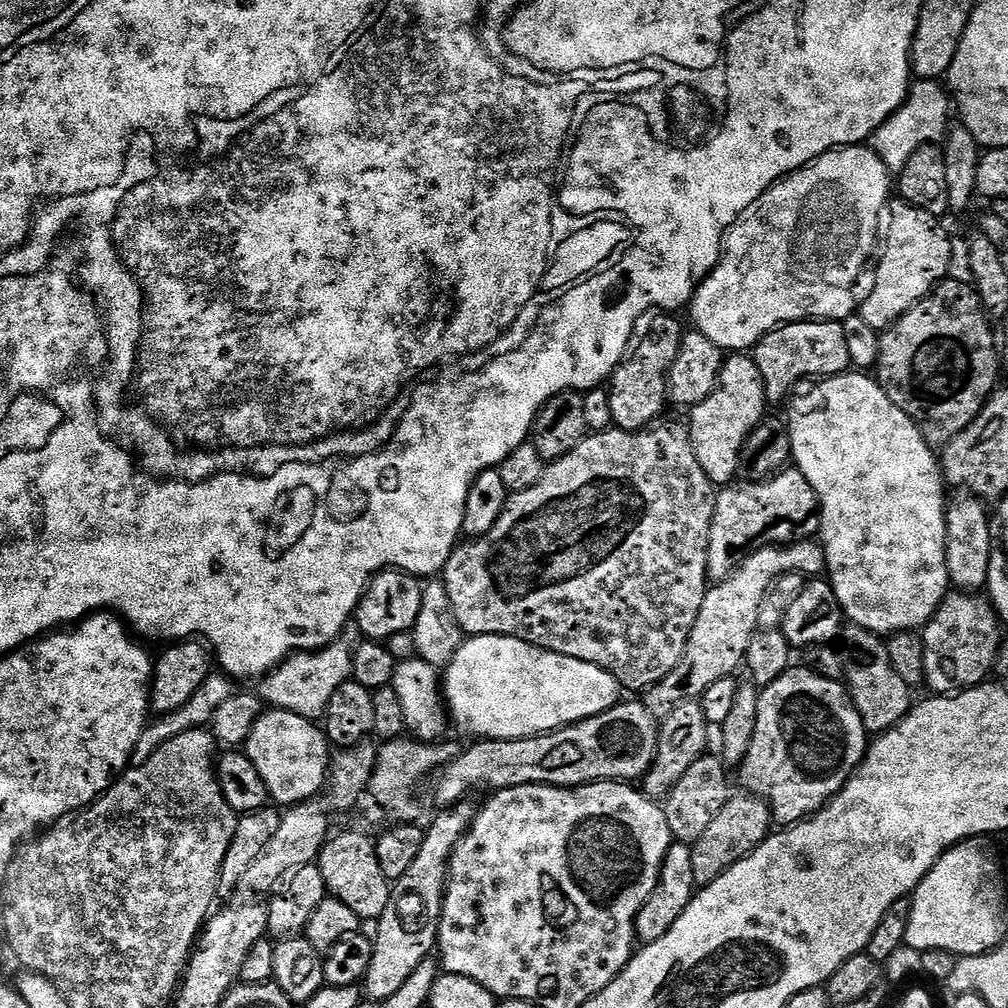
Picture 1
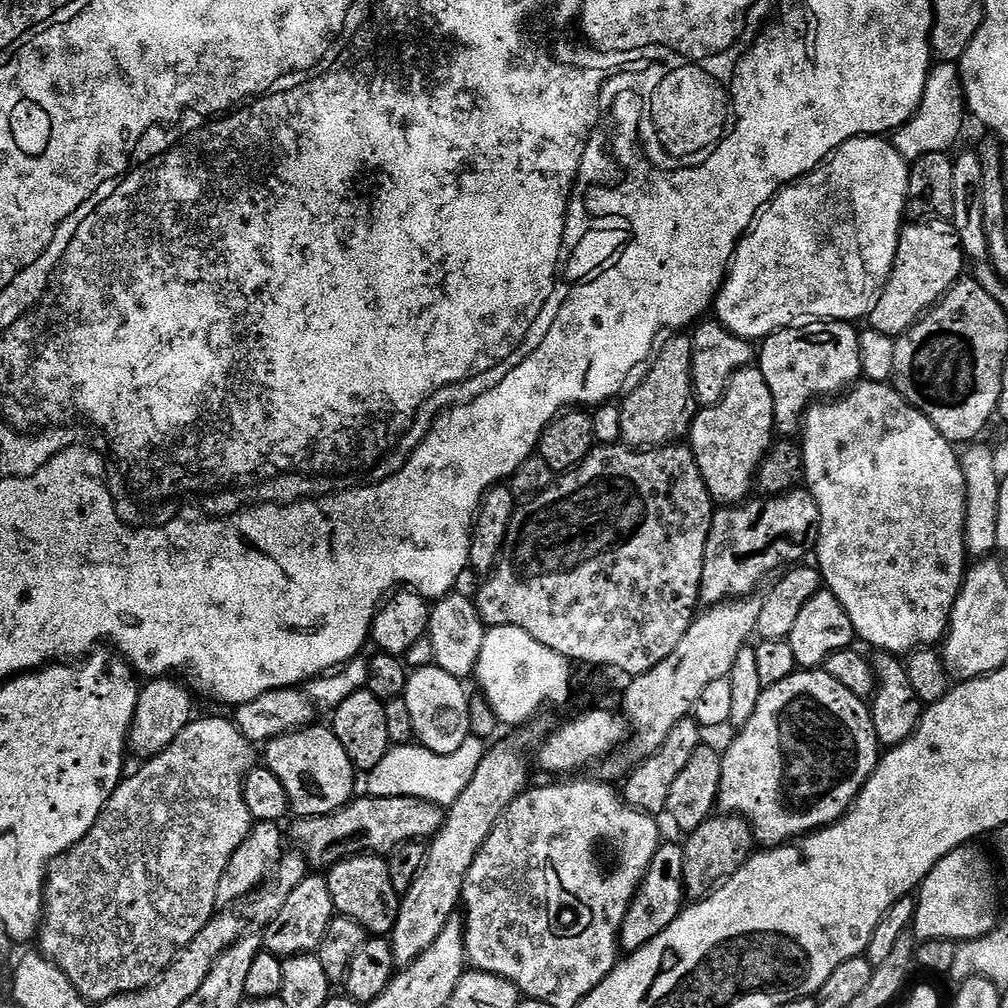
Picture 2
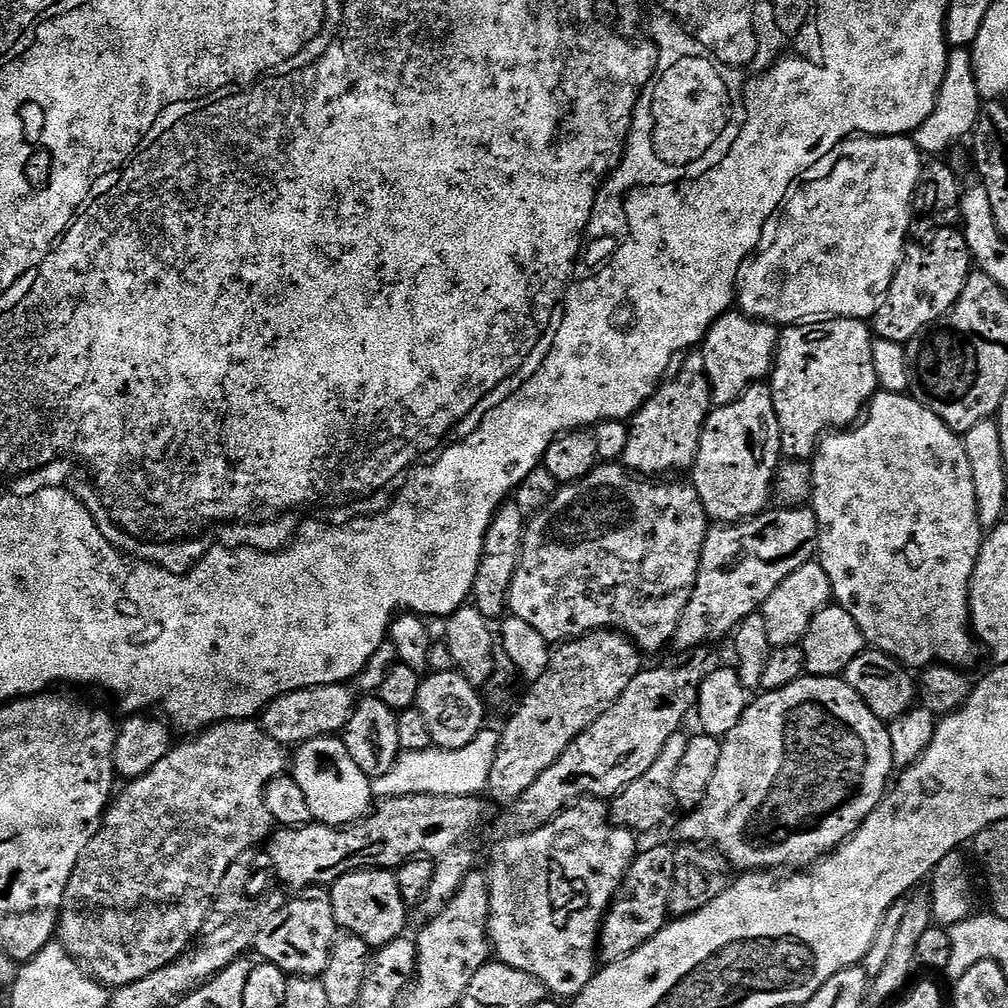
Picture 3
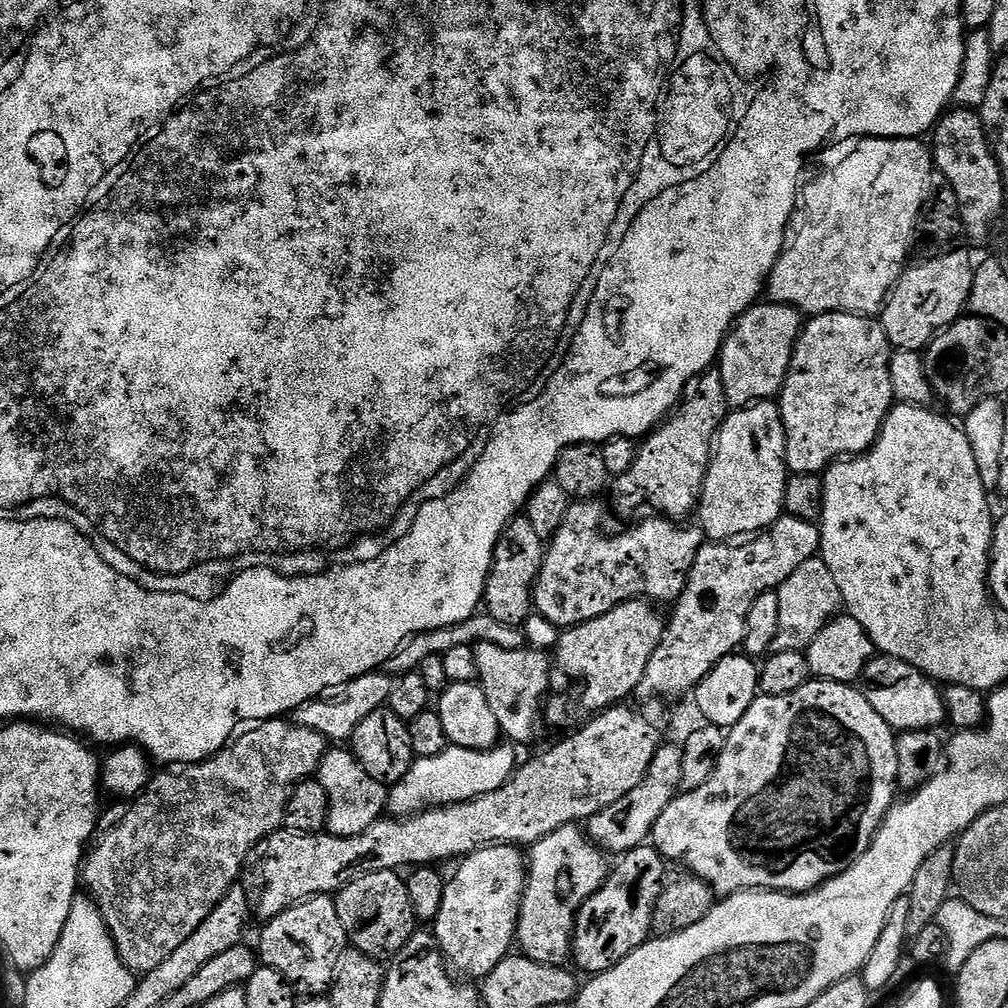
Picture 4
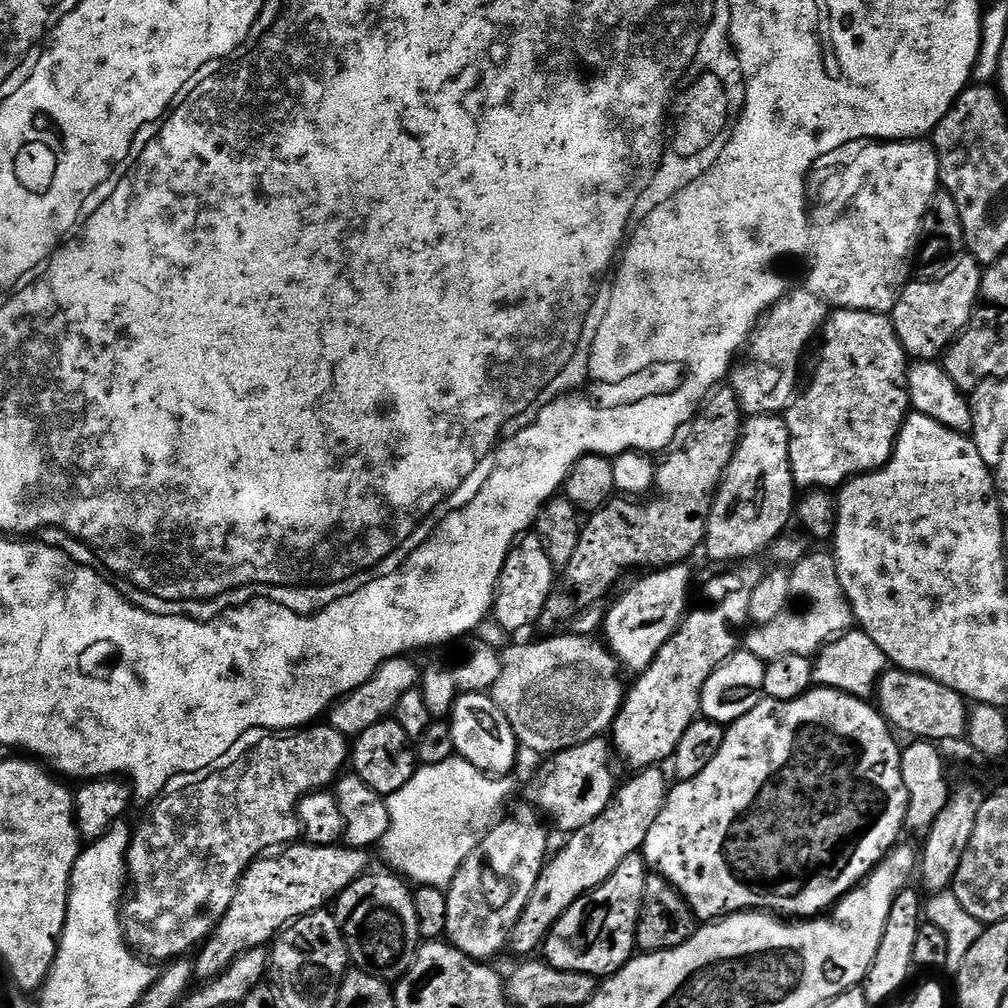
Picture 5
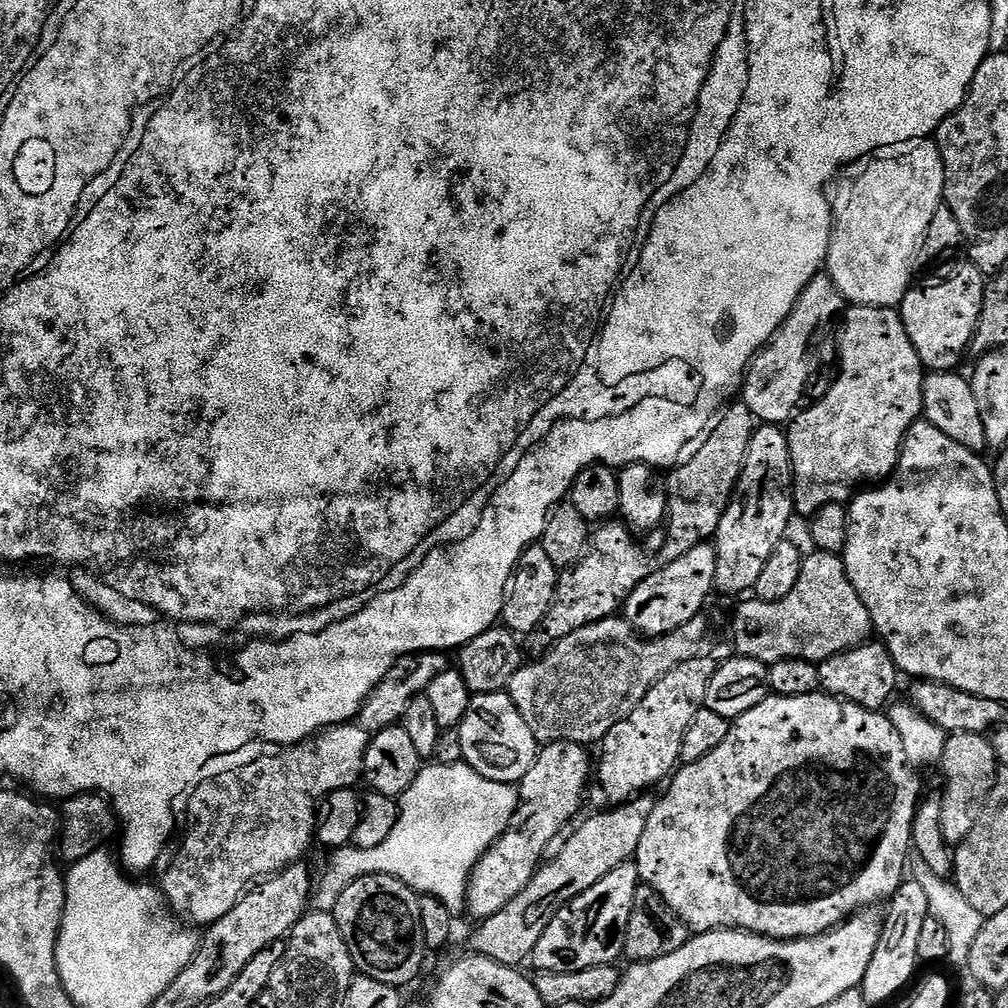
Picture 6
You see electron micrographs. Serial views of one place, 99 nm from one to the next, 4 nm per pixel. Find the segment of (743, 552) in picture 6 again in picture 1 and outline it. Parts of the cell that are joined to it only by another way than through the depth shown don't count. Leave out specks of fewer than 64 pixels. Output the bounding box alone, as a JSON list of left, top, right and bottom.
[686,354,768,486]

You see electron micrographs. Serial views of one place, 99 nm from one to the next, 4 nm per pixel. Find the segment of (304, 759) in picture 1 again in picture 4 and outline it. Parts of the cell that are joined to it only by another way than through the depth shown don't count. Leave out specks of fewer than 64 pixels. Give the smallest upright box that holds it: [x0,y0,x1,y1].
[315,746,389,836]

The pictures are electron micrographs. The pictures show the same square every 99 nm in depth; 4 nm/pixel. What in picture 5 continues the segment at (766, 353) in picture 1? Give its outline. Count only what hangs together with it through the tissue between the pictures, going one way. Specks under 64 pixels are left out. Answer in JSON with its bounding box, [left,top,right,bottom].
[786,308,910,489]

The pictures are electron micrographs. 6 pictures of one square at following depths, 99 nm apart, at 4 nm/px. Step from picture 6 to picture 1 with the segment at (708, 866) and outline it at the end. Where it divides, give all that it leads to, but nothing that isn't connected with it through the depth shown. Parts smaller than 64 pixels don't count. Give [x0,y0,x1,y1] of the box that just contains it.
[738,666,870,826]

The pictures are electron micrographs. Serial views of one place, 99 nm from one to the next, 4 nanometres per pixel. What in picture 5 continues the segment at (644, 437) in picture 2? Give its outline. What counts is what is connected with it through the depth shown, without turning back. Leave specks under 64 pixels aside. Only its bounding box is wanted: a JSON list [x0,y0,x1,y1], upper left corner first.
[539,386,745,633]

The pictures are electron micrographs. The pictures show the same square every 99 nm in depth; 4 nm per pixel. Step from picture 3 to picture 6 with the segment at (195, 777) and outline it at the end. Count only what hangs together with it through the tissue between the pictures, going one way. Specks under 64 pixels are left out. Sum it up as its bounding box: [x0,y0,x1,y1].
[158,722,370,925]

